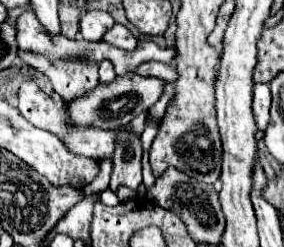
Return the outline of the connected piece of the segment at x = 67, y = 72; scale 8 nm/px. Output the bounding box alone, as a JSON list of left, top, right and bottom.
[17,51,99,101]

